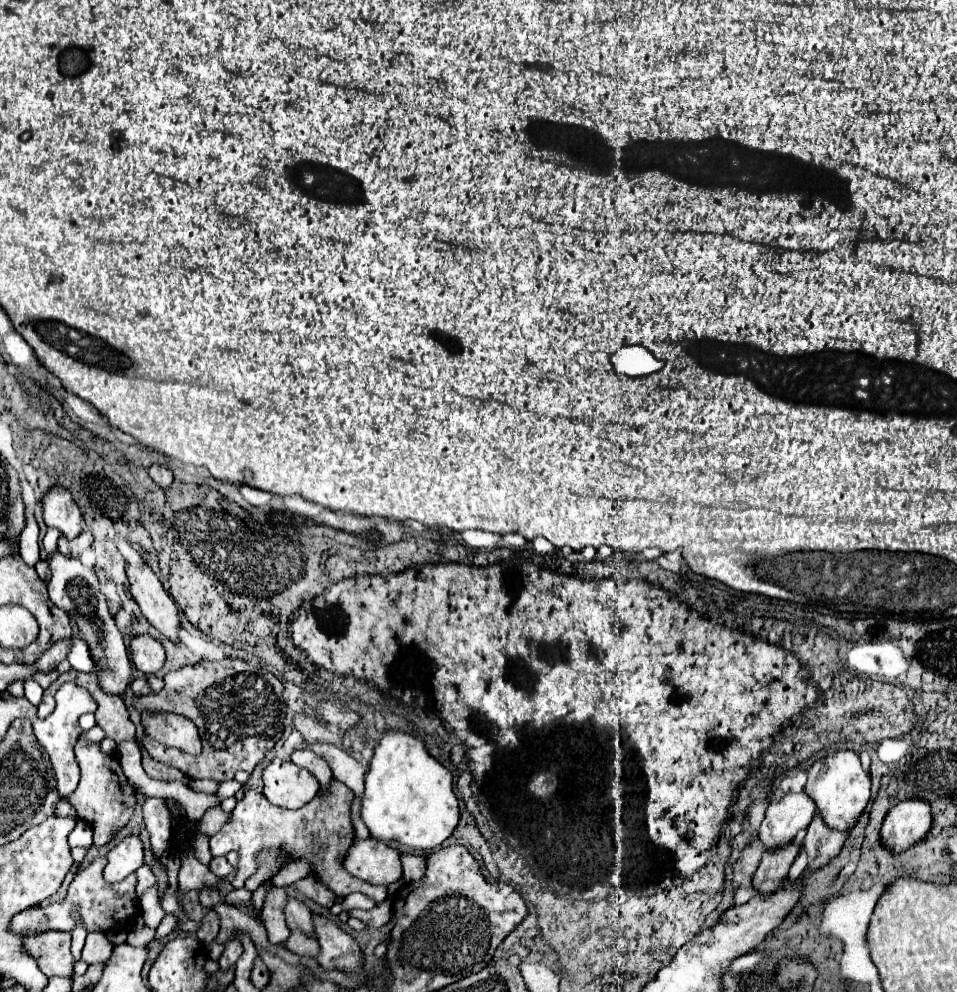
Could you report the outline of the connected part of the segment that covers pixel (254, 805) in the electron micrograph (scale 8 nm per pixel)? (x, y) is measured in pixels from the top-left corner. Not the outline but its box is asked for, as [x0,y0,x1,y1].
[210,780,388,902]

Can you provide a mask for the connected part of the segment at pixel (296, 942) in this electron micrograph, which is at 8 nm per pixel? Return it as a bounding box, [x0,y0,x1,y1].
[286,932,320,958]

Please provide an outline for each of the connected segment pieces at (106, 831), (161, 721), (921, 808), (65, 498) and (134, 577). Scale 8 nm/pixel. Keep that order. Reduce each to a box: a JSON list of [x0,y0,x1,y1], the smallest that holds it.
[[68,740,136,846],[142,712,200,754],[880,800,930,854],[42,486,82,540],[126,562,178,642]]

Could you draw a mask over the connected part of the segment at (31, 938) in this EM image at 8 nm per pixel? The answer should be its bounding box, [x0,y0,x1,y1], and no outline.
[22,932,72,976]

